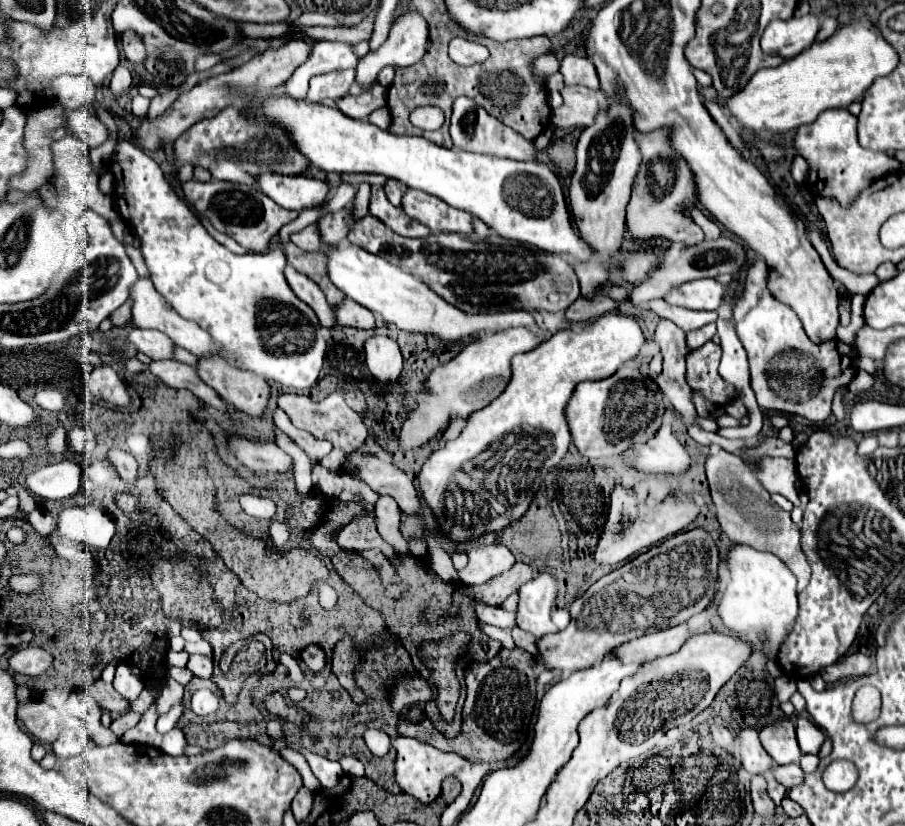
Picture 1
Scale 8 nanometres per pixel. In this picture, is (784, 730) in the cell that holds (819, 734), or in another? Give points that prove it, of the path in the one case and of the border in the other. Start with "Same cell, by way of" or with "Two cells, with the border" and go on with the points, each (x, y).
Two cells, with the border (793, 719), (796, 729), (797, 741), (799, 747), (801, 748), (802, 754)

